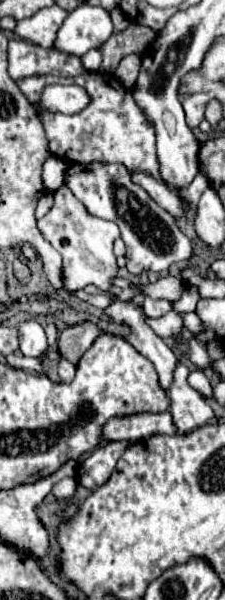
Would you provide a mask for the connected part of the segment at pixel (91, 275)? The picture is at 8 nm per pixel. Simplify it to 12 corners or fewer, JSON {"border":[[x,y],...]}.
{"border":[[64,184],[38,228],[62,254],[68,290],[110,292],[114,222]]}

